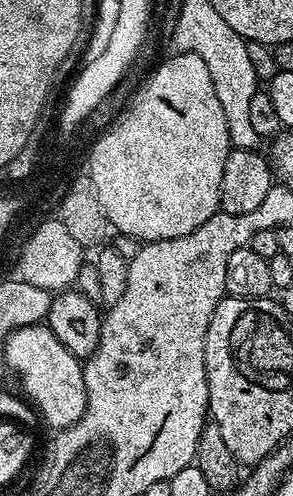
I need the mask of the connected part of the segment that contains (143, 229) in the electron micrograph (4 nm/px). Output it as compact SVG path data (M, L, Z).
M182 51L173 53L170 59L163 60L146 77L145 84L134 93L133 100L129 103L129 108L121 116L118 114L115 122L106 126L103 131L105 132L101 136L98 134L92 144L91 150L93 149L93 152L89 155L87 174L89 180L95 185L95 193L99 193L99 205L103 205L103 213L114 232L130 235L145 243L153 243L156 239L183 237L187 233L199 229L199 225L203 225L203 221L207 221L212 215L217 214L221 205L223 164L227 162L231 144L227 133L227 117L223 117L223 109L219 106L219 97L215 94L215 85L211 85L211 73L207 73L207 64L200 57L195 57L195 53Z

